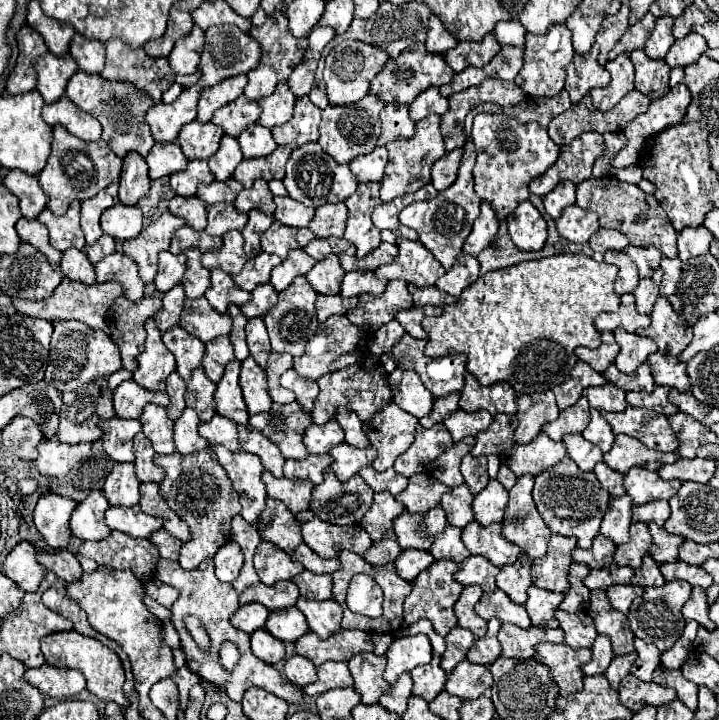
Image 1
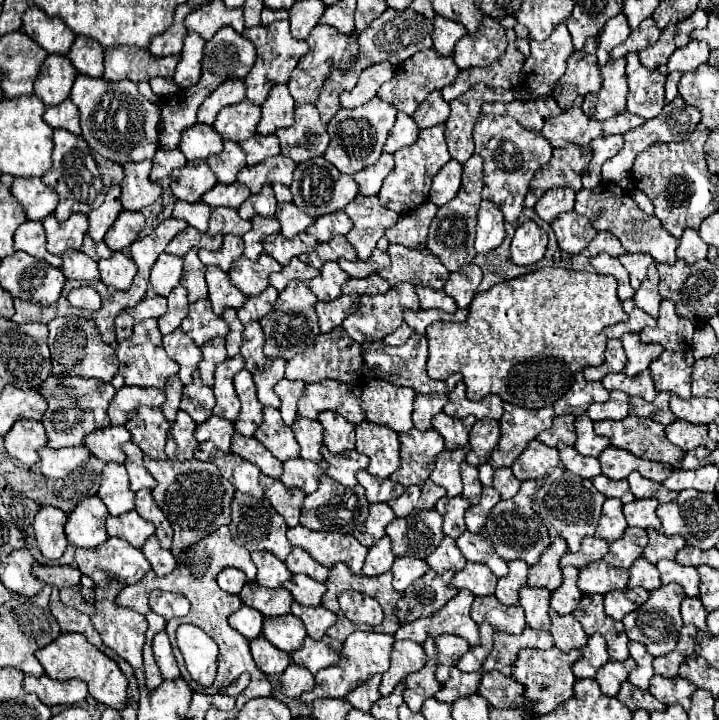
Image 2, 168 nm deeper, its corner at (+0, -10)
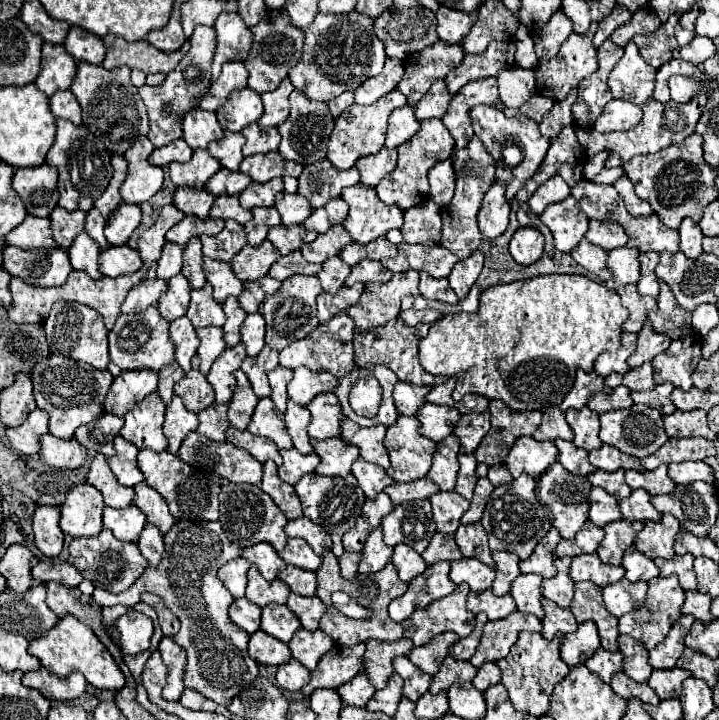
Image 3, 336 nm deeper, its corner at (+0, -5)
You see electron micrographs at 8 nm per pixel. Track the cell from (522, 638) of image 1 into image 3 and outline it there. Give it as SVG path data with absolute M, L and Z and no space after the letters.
M512 613L498 621L488 621L484 625L484 635L480 639L480 645L476 653L470 657L470 663L478 669L486 661L498 661L506 657L516 643L516 637L520 631L540 631L542 623L538 617L528 613Z

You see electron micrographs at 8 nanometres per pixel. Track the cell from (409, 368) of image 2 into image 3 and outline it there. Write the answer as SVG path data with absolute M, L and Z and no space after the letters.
M400 317L392 319L390 323L376 327L374 331L358 331L354 329L354 363L356 367L372 367L378 363L386 363L400 381L408 381L408 383L418 383L418 385L436 385L442 383L444 377L436 377L430 375L428 371L422 369L420 361L418 361L418 341L428 335L430 325L428 323L420 323L420 325L406 325Z

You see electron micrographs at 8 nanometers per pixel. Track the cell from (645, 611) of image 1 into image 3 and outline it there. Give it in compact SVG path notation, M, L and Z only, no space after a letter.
M674 575L670 577L656 577L648 581L648 599L646 599L646 607L642 607L642 611L634 611L630 615L620 617L620 625L618 631L624 635L630 635L634 639L638 639L642 645L646 645L648 649L656 647L658 643L662 643L662 639L668 635L670 627L680 619L680 609L684 603L684 589L680 587L678 579Z

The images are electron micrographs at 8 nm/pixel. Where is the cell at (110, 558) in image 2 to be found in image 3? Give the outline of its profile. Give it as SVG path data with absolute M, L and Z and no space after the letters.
M102 529L100 535L96 535L96 537L72 539L70 557L84 579L92 581L94 587L100 587L100 589L110 591L110 593L120 593L120 591L128 589L142 575L142 571L148 567L146 559L138 551L138 545L124 543L124 541L116 539L110 529Z

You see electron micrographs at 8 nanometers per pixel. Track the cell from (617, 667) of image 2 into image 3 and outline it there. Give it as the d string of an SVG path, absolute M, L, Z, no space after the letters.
M596 649L596 653L584 661L584 665L596 673L604 683L610 683L610 677L612 673L618 673L622 671L622 653L620 651L606 651L606 649Z

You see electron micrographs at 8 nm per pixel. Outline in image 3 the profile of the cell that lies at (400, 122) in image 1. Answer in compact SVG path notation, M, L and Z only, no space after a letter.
M410 105L398 107L396 111L392 111L388 119L388 133L386 133L384 145L388 149L396 149L398 145L406 143L418 129L420 129L420 123L414 117L414 109Z

